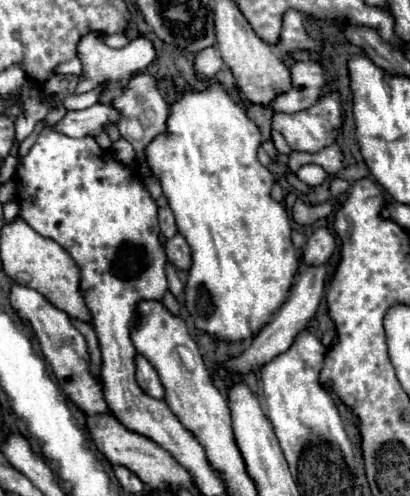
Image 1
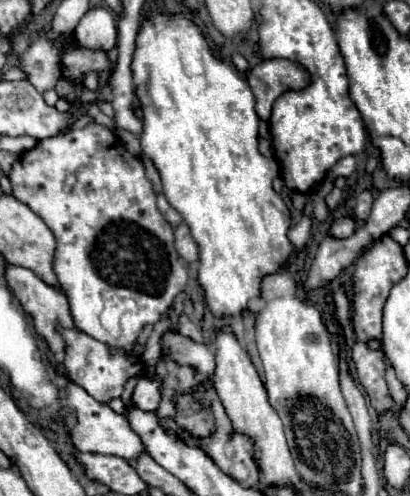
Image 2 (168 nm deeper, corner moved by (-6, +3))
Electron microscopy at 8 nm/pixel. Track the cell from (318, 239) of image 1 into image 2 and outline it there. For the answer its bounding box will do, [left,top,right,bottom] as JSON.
[328,219,354,239]

